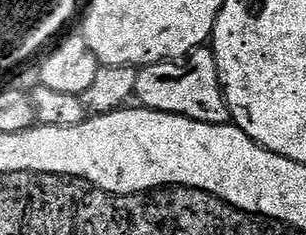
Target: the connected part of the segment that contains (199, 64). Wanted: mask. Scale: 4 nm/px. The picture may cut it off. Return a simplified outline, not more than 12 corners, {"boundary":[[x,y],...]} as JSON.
{"boundary":[[209,48],[140,67],[146,110],[231,122]]}

